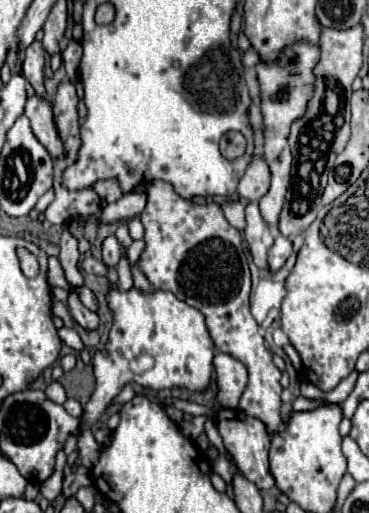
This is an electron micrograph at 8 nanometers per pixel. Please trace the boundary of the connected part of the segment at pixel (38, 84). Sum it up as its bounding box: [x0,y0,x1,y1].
[23,41,45,97]

